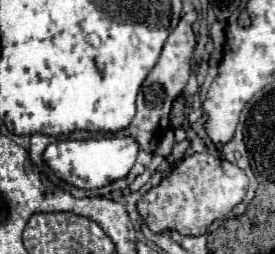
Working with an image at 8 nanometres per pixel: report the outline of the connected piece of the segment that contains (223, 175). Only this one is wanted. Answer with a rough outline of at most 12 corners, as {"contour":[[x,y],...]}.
{"contour":[[194,153],[140,199],[154,233],[202,235],[242,203],[248,177]]}

